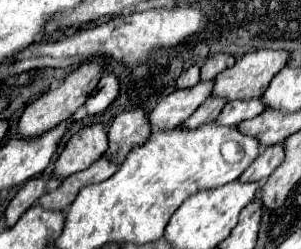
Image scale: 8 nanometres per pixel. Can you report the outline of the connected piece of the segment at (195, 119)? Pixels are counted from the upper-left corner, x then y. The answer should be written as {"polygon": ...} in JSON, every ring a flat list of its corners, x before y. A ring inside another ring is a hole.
{"polygon":[[208,97,208,99,188,117,188,121,184,121,180,127,184,127,184,129,196,129,196,127,200,127,200,125,204,125,204,123,208,123,208,121,214,121,214,119,220,115,220,111,222,111,224,105,226,105,226,103,224,103,222,99]]}

